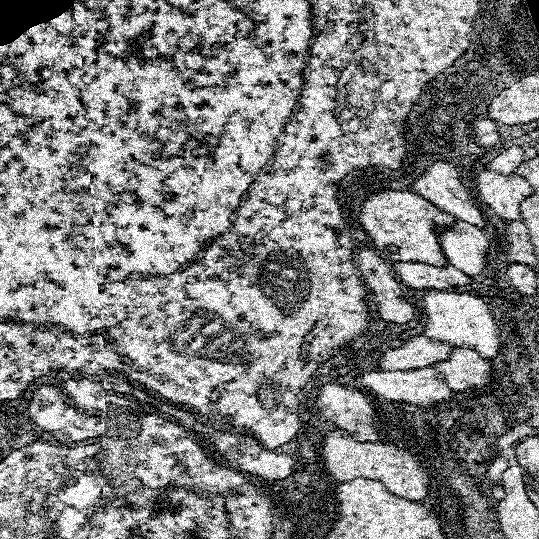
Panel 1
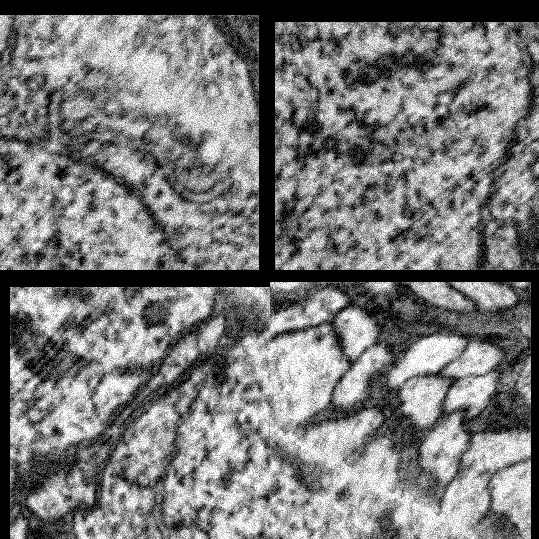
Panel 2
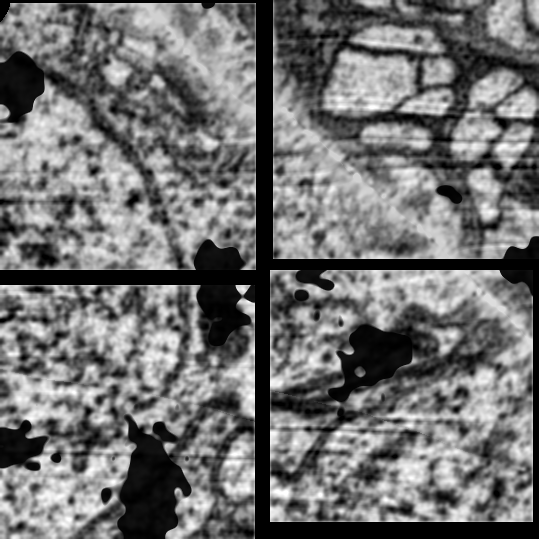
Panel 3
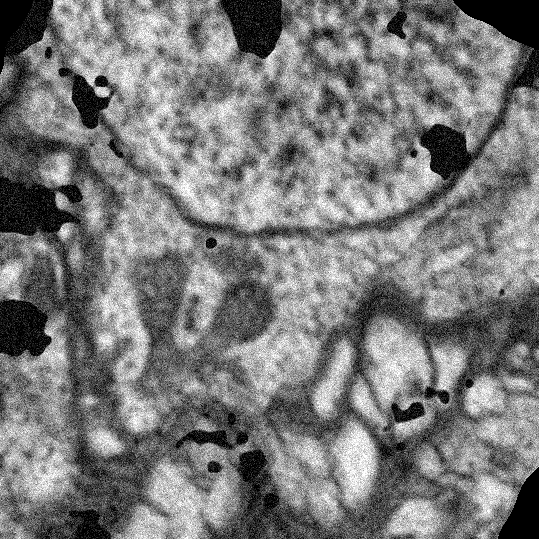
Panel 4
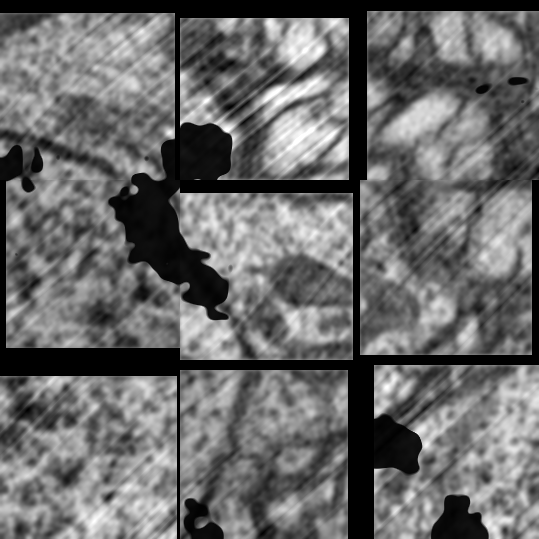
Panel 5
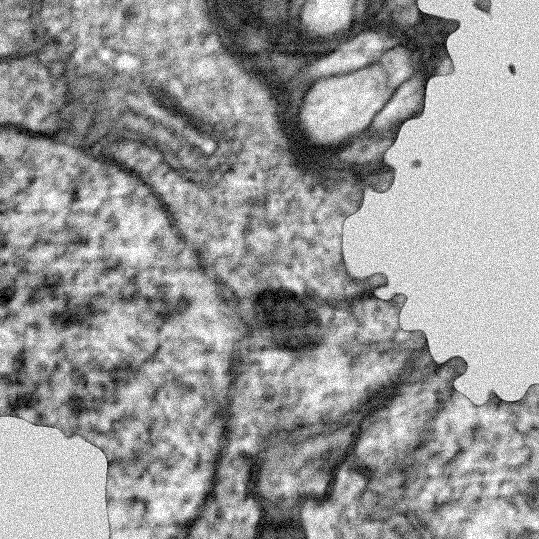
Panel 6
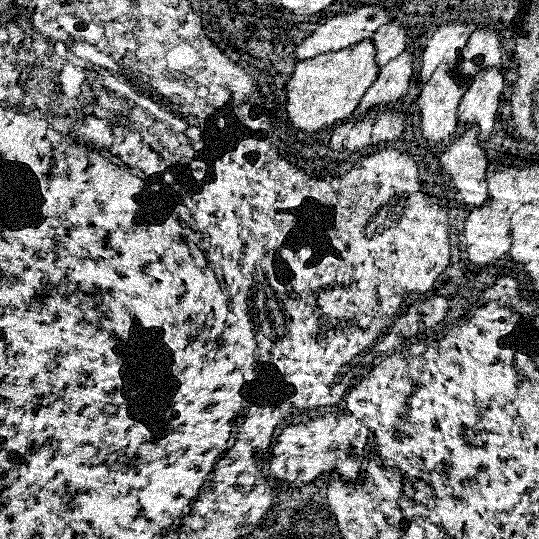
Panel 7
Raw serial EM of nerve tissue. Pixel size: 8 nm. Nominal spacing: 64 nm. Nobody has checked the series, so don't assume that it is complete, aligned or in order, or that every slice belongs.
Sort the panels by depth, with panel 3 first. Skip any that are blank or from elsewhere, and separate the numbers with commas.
3, 7, 6, 2, 5, 4, 1

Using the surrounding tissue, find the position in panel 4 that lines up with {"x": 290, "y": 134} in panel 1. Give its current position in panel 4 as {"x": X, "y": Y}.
{"x": 359, "y": 237}

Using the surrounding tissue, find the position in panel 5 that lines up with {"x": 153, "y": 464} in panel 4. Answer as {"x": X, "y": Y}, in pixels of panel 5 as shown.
{"x": 478, "y": 286}

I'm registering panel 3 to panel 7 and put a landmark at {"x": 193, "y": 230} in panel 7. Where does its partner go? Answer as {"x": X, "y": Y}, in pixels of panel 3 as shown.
{"x": 176, "y": 236}

